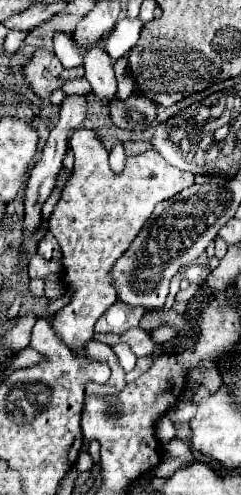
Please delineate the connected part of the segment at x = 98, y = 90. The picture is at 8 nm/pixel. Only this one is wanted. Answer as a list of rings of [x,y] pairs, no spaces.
[[[107,35],[103,37],[103,41],[95,47],[91,47],[85,53],[85,79],[91,83],[91,89],[97,97],[101,99],[113,99],[115,91],[117,91],[117,81],[113,75],[113,59],[109,57],[109,53],[103,49]]]

